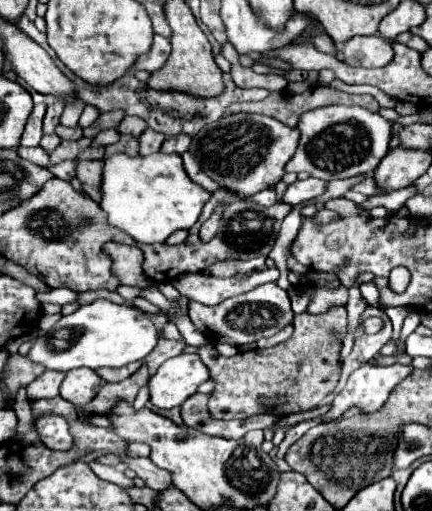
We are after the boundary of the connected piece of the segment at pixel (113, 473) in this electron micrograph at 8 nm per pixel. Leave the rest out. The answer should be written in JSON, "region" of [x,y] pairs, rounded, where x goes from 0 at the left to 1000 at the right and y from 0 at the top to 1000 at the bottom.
{"region":[[[211,902],[206,910],[211,910],[211,918],[215,918],[234,937],[243,937],[243,941],[262,941],[262,945],[271,945],[275,953],[299,953],[299,949],[308,949],[308,941],[285,930],[285,922],[289,922],[289,910],[285,910],[285,906],[275,906],[271,914],[248,914],[248,910],[229,910],[225,902]]]}

